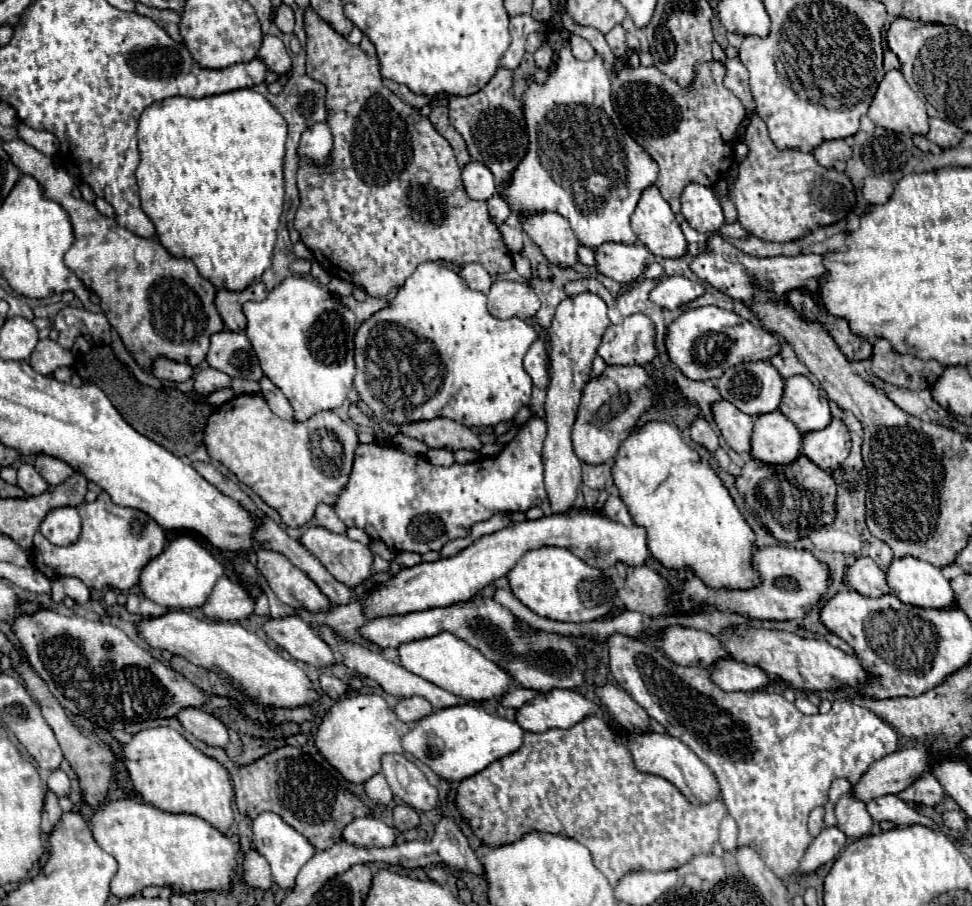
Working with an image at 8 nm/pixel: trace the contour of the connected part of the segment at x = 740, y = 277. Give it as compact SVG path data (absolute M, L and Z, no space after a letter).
M713 234L707 240L707 250L699 252L691 260L689 268L699 280L711 284L713 288L717 288L719 292L731 296L733 300L745 302L747 306L755 298L757 290L771 292L773 294L771 300L783 300L783 296L789 290L797 290L797 288L813 294L817 290L817 286L819 286L819 276L825 272L825 268L821 264L821 256L817 256L817 254L755 258L755 256L747 256L745 252L739 252L735 246L731 246L729 242L725 242L717 234Z

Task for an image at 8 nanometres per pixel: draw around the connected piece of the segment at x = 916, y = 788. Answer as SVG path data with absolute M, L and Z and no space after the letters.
M925 774L915 782L911 788L905 788L897 797L903 802L913 802L913 804L925 804L925 806L937 806L945 800L945 790L939 784L939 780L933 774Z

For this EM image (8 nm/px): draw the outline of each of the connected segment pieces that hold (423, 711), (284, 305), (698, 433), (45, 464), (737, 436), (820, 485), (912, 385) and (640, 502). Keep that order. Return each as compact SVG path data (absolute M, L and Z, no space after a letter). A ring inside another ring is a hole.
M413 696L411 700L399 700L399 704L395 706L395 712L397 712L399 720L403 720L407 724L415 724L421 718L433 714L435 708L431 706L429 700L423 700L421 696Z
M289 276L263 302L245 302L247 338L263 374L291 402L293 418L307 420L317 412L339 408L353 388L355 314L319 282Z
M695 420L695 422L691 424L689 432L691 432L691 440L693 440L695 444L703 446L705 450L713 452L713 450L719 448L717 434L715 434L715 430L711 428L711 424L709 424L707 420Z
M39 454L37 460L35 460L35 468L37 472L51 484L51 486L57 486L61 482L65 482L71 474L73 474L73 468L69 464L65 464L63 460L57 460L53 456L47 456L47 454Z
M717 400L711 404L711 412L715 418L717 428L721 430L725 442L737 452L747 456L749 454L749 440L753 430L753 418L737 410L727 400Z
M799 456L787 466L769 466L757 460L747 460L735 480L737 492L743 496L747 510L779 540L795 542L801 538L803 526L809 530L823 528L835 518L835 482L827 470L821 470L805 456Z
M887 340L873 342L871 370L877 378L907 390L927 390L943 374L939 362L897 354Z
M651 420L651 422L643 424L643 426L631 428L631 430L629 430L629 436L627 436L627 438L621 442L621 446L619 446L619 452L617 452L617 456L615 456L615 464L613 464L613 468L611 468L611 474L613 474L613 482L615 482L617 490L619 490L619 496L621 496L621 500L625 502L625 506L627 506L631 518L635 520L637 526L641 526L641 528L647 530L647 546L649 546L653 558L657 558L665 568L685 568L685 566L689 566L689 568L691 568L707 586L711 586L711 588L743 588L743 590L745 590L745 588L751 588L751 586L759 584L759 574L757 574L757 572L753 570L753 566L751 566L753 544L755 544L755 534L753 534L753 530L751 530L749 524L743 520L741 512L737 510L733 498L729 496L729 492L727 492L727 488L723 486L723 482L719 480L719 476L701 460L701 456L699 456L693 448L689 448L689 446L685 444L685 440L681 438L681 432L679 432L675 426L671 426L669 422Z

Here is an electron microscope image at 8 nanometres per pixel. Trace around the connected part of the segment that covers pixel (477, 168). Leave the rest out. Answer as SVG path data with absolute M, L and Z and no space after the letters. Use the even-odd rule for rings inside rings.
M469 162L463 168L463 186L471 200L487 202L491 196L497 194L497 186L491 176L491 170L487 166L475 164L475 162Z

